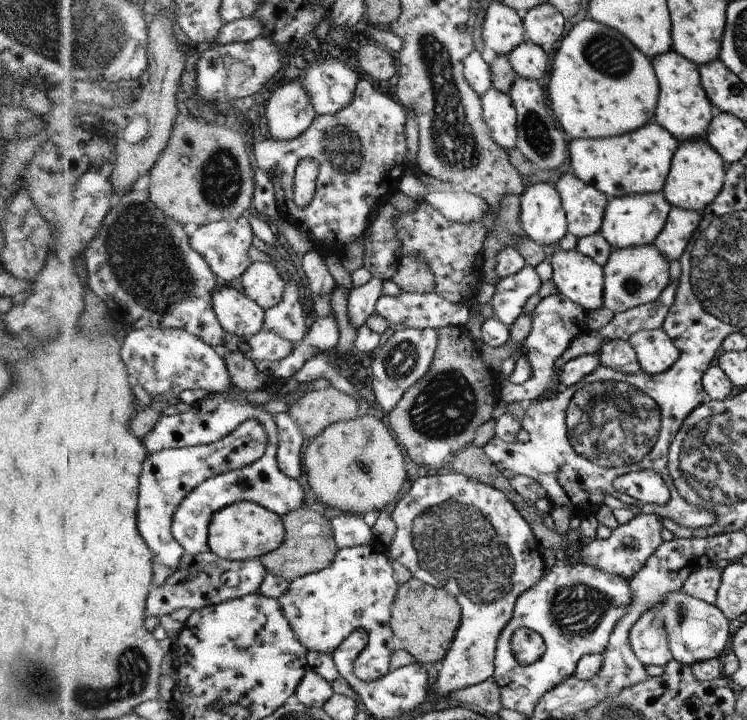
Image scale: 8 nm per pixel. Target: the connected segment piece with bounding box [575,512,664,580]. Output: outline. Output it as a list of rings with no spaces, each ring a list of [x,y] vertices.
[[[640,512],[630,522],[619,524],[612,530],[612,534],[607,539],[584,540],[579,547],[575,560],[579,560],[582,564],[594,566],[598,570],[614,574],[614,576],[623,576],[626,580],[632,580],[634,575],[637,575],[645,567],[650,556],[664,542],[660,535],[663,529],[663,522],[658,514]]]

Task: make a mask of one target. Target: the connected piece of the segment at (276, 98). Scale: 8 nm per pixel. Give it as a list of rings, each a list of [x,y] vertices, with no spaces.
[[[294,79],[276,89],[268,100],[266,116],[273,138],[290,140],[302,136],[317,114],[302,80]]]

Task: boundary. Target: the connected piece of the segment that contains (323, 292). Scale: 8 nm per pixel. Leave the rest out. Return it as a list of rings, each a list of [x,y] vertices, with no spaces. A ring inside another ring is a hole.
[[[312,249],[304,256],[303,268],[309,280],[312,298],[331,296],[337,284],[328,271],[325,258],[319,250]]]

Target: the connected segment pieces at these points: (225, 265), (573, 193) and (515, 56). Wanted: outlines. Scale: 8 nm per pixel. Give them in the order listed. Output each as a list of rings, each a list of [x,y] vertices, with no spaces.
[[[248,215],[234,220],[221,220],[214,224],[201,226],[191,238],[193,247],[205,256],[214,272],[229,284],[239,284],[245,272],[254,264],[250,256],[250,248],[254,244],[254,228]]]
[[[572,172],[562,174],[556,184],[568,217],[568,234],[574,234],[579,239],[599,232],[602,218],[605,218],[604,208],[608,208],[606,194]]]
[[[532,40],[520,42],[518,46],[512,48],[507,58],[520,78],[539,80],[546,74],[548,54],[542,46]]]

